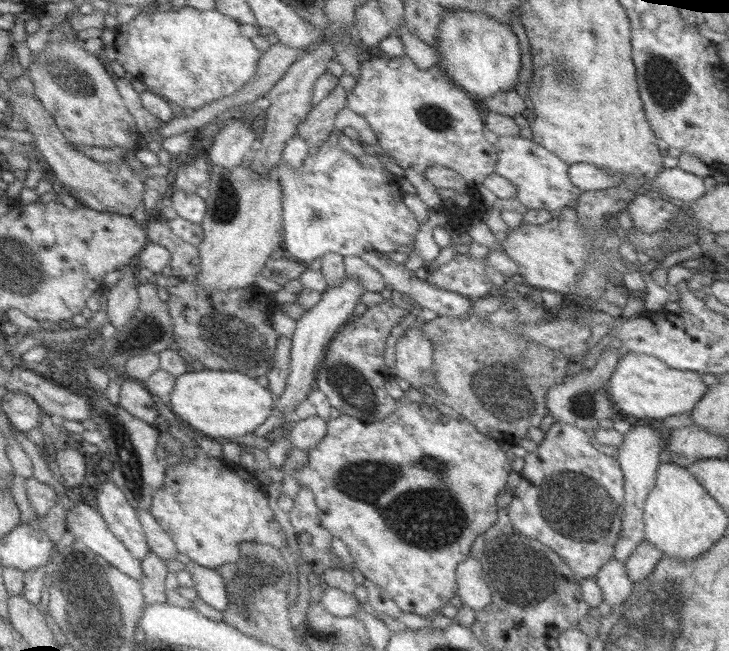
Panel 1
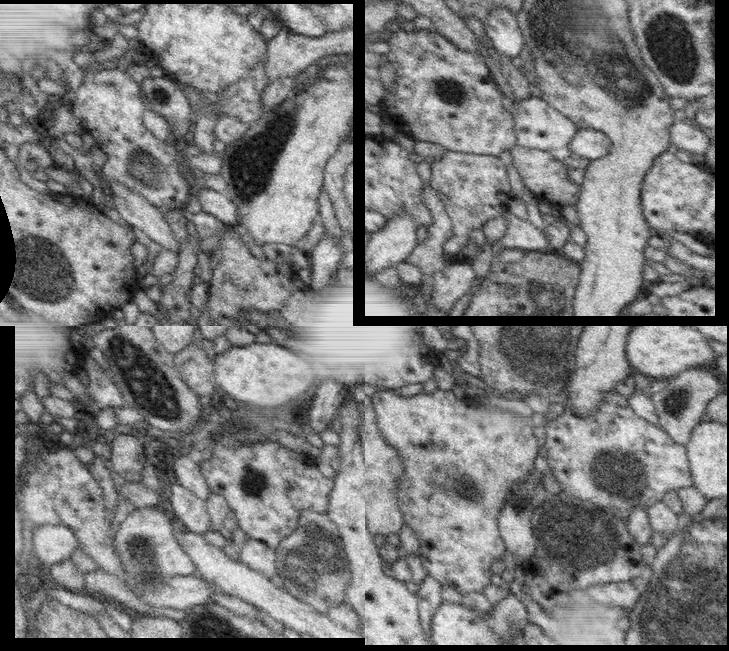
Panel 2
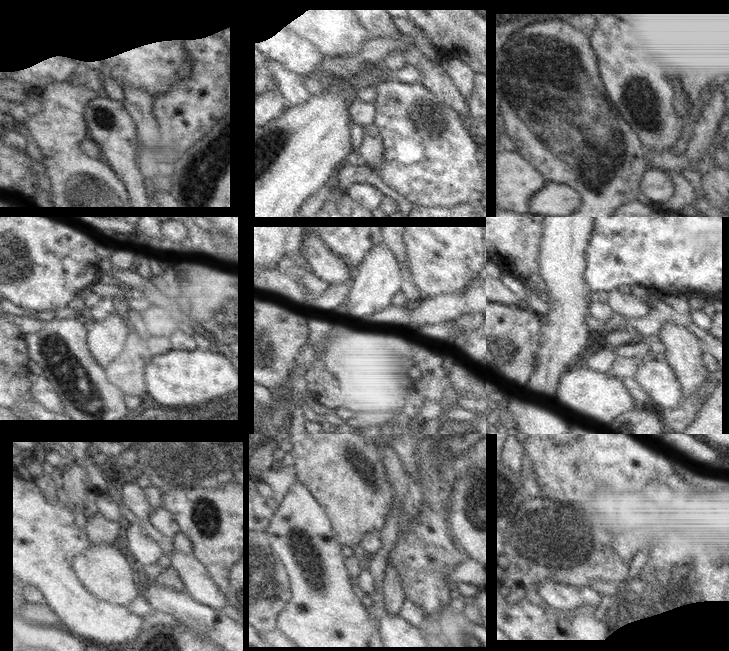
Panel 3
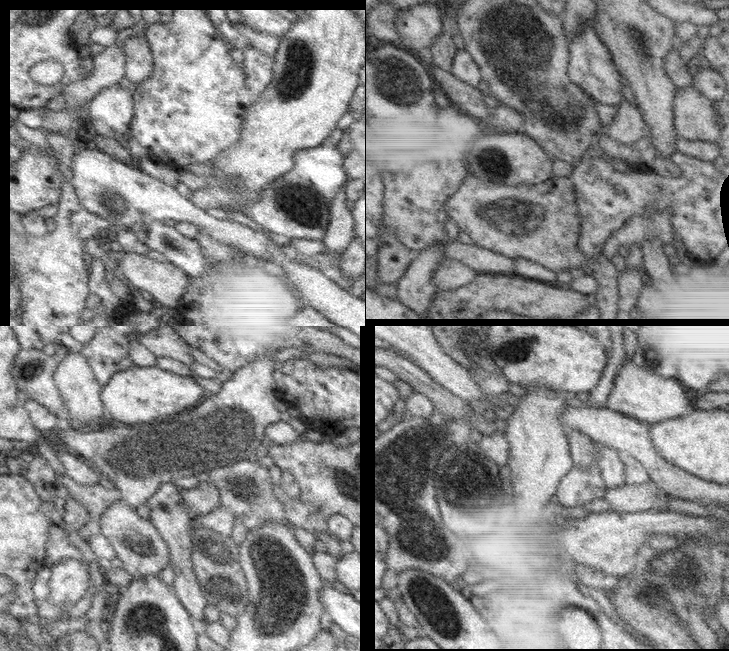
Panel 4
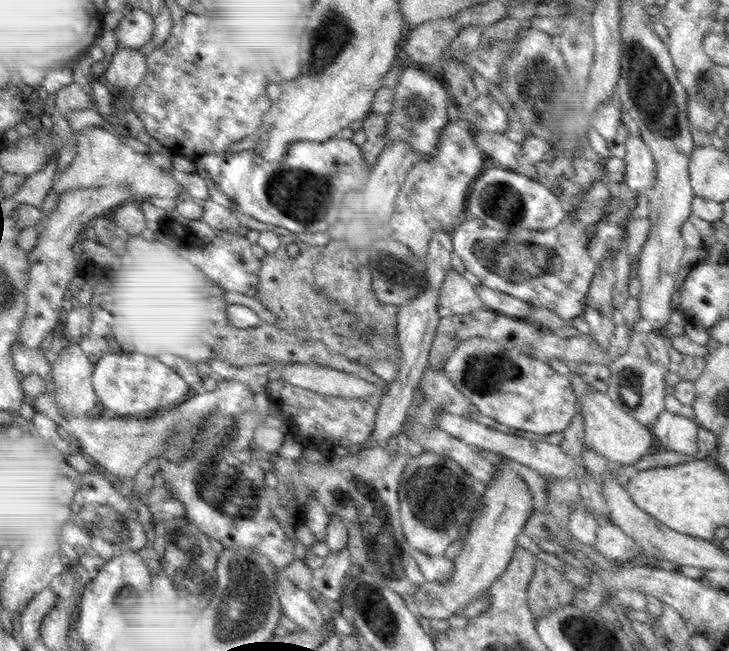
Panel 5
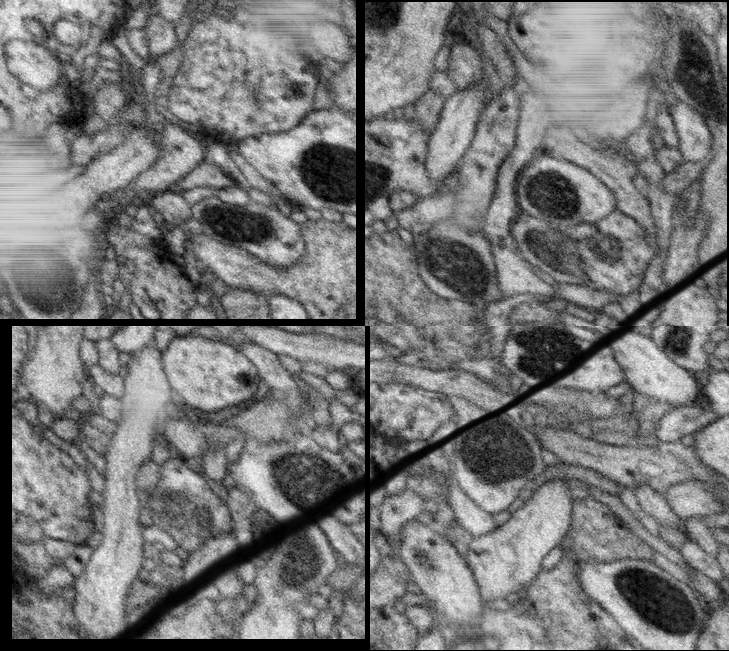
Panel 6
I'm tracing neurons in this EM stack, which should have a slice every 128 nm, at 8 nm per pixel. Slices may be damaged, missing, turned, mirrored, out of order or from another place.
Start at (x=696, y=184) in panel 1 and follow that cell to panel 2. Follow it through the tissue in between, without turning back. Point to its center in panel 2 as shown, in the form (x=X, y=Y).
(x=683, y=136)

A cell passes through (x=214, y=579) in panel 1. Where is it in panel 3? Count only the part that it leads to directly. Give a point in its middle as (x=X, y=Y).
(x=197, y=582)

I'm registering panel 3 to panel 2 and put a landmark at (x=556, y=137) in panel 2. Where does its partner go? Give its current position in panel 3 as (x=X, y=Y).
(x=531, y=193)

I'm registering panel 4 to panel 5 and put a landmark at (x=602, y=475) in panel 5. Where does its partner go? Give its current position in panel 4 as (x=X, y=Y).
(x=630, y=429)

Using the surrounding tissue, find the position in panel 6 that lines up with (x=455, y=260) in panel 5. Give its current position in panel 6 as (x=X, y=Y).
(x=513, y=251)

